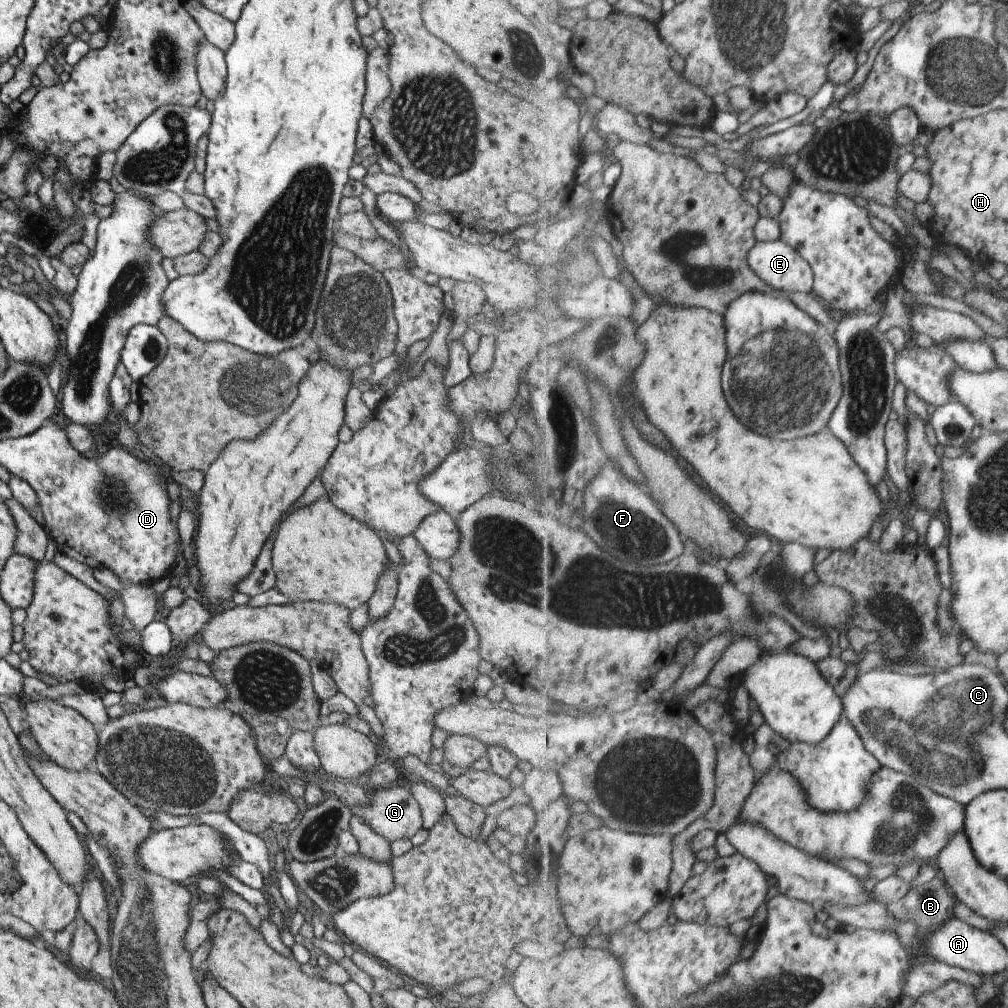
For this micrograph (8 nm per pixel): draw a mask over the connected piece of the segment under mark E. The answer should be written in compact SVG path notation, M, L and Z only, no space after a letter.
M782 239L757 242L748 252L748 263L768 285L785 294L814 290L812 265Z

